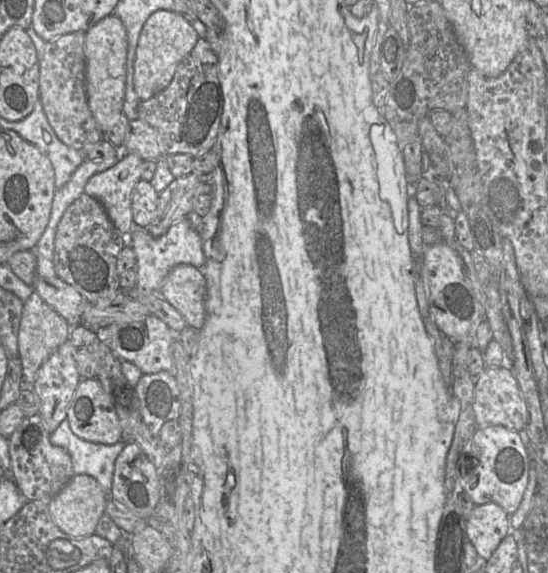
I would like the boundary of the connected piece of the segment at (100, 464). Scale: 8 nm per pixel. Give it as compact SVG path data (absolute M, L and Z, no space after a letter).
M67 419L50 434L50 441L67 450L75 475L87 474L94 477L109 497L115 461L128 442L118 441L107 445L81 439L73 433Z

